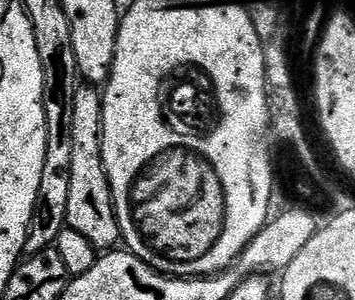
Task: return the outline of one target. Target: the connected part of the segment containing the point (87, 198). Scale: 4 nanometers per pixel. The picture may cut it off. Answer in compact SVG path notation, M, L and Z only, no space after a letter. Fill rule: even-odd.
M92 84L77 85L74 92L74 149L70 159L70 201L66 203L66 220L67 229L86 236L86 240L90 240L90 244L94 244L97 251L108 252L121 241L121 236L110 180L106 176L102 160L100 137L103 111L104 99L101 91Z

